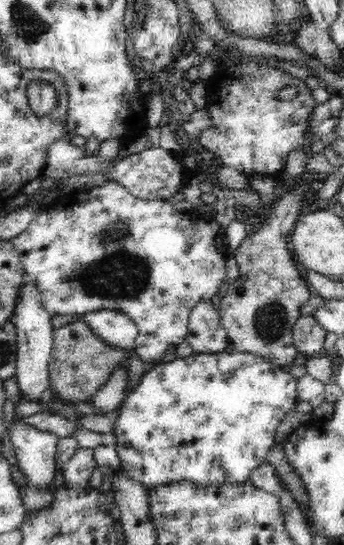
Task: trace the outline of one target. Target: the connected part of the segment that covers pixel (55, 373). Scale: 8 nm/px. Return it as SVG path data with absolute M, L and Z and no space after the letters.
M79 319L66 324L54 329L52 355L48 366L48 390L63 402L91 402L91 398L107 384L111 374L119 370L117 364L125 364L127 358L127 349L119 350L114 345L108 345L85 321Z

